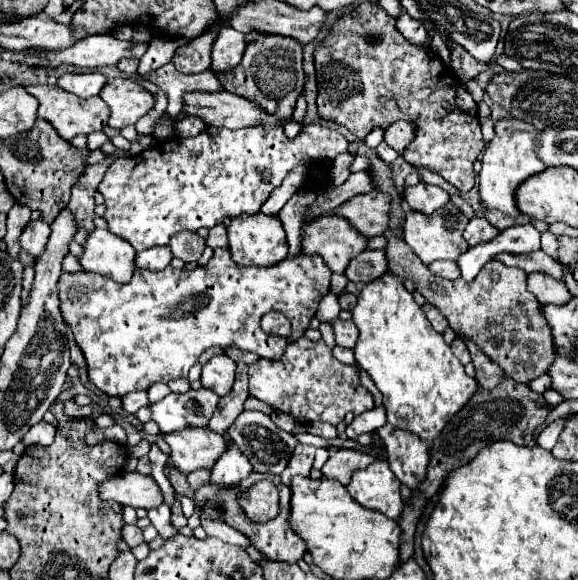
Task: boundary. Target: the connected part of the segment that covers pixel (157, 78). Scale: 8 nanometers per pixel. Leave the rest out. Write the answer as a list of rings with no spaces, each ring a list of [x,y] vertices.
[[[166,64],[148,76],[142,76],[142,74],[136,74],[136,76],[150,80],[166,94],[168,106],[163,115],[169,116],[170,120],[178,116],[178,110],[182,106],[182,94],[194,92],[194,90],[208,90],[208,92],[220,90],[220,82],[216,74],[210,70],[202,74],[180,74],[172,64]]]

